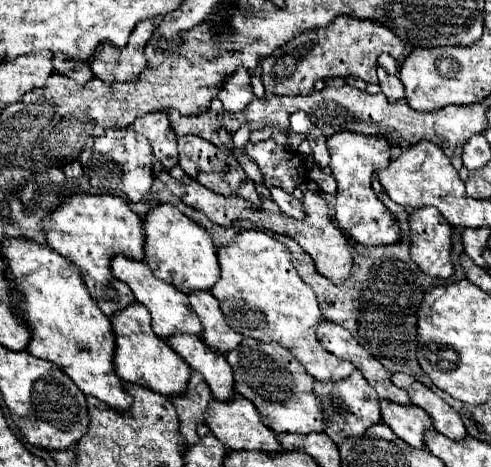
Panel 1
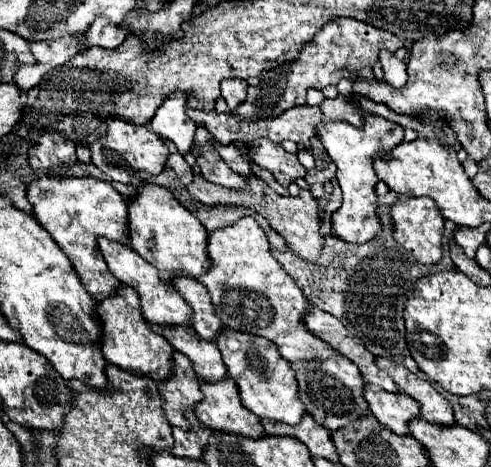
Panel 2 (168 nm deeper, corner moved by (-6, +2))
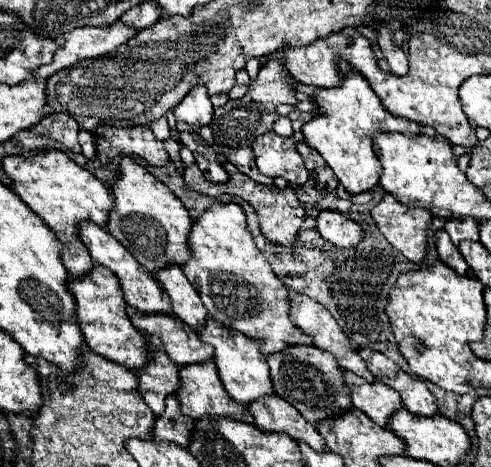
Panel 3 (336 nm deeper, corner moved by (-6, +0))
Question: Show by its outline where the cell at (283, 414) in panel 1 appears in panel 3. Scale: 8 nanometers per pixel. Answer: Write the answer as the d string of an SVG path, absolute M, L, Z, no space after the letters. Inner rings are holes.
M207 316L205 328L199 330L199 340L213 346L213 350L215 350L213 352L213 362L217 366L223 388L227 390L227 394L233 400L247 406L247 404L251 404L253 400L257 400L265 394L275 394L271 378L269 378L269 366L265 362L265 356L259 352L259 344L255 344L255 340L249 340L241 332L235 332L233 328L227 328L227 326L219 324L211 316Z

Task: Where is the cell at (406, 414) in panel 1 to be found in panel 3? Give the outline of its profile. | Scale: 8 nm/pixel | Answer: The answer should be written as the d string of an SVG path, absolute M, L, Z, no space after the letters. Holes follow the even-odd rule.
M343 370L343 380L351 390L351 404L383 428L387 428L389 418L403 406L401 396L383 382L367 382L347 370Z

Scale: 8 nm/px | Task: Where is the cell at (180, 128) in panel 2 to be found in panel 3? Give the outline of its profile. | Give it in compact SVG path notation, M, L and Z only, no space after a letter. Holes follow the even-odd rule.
M195 86L175 108L173 114L177 120L185 120L193 128L207 126L213 116L213 104L205 86Z

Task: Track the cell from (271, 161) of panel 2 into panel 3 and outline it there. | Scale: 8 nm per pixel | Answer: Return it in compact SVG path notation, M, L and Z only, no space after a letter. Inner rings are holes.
M267 132L255 140L253 150L261 174L269 178L281 176L291 184L303 184L307 180L303 158L295 150L295 138L283 138L275 132Z

